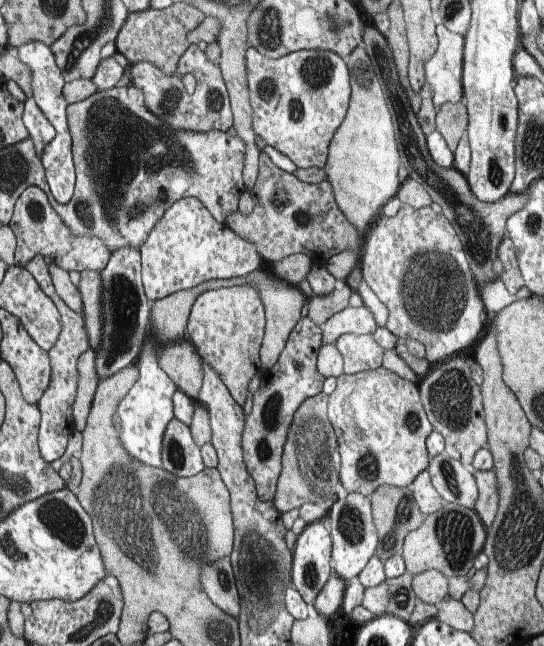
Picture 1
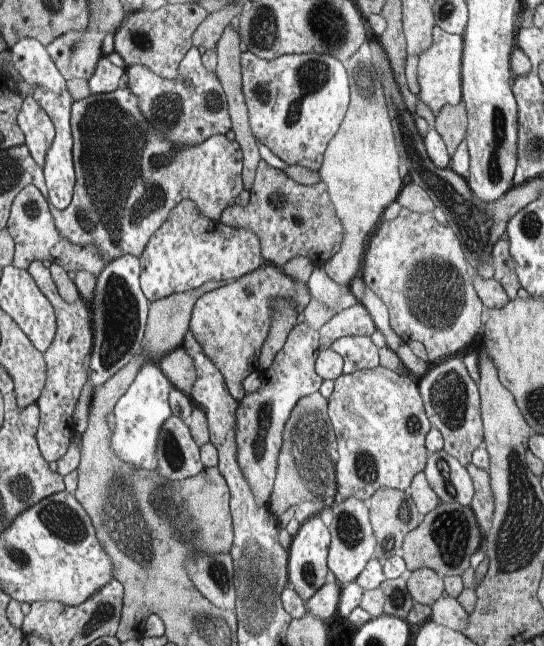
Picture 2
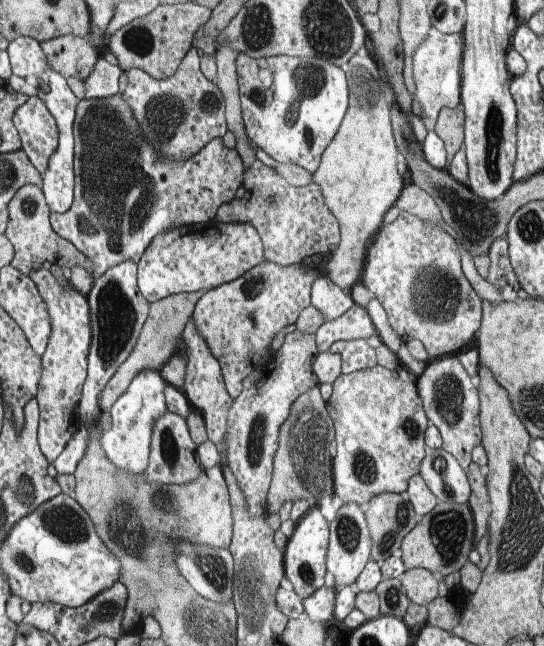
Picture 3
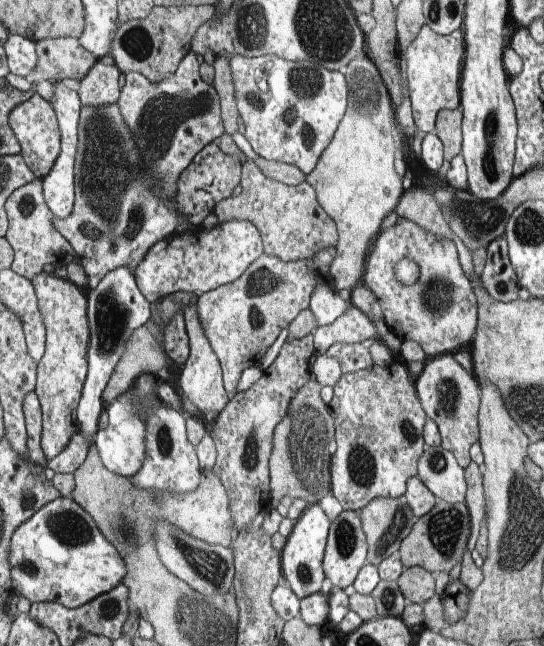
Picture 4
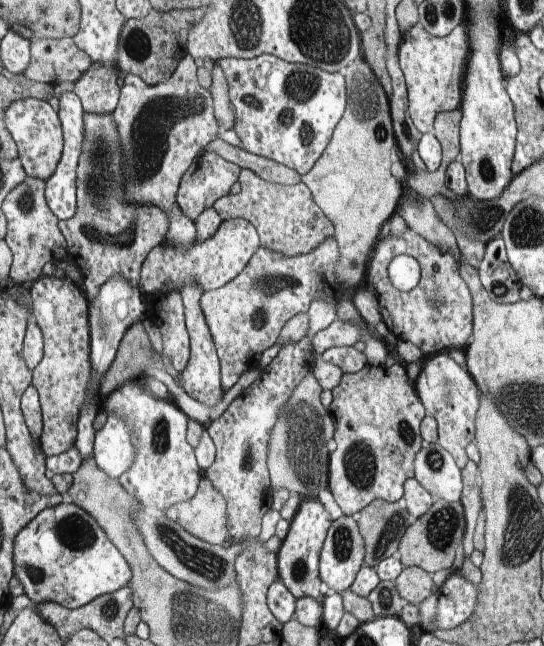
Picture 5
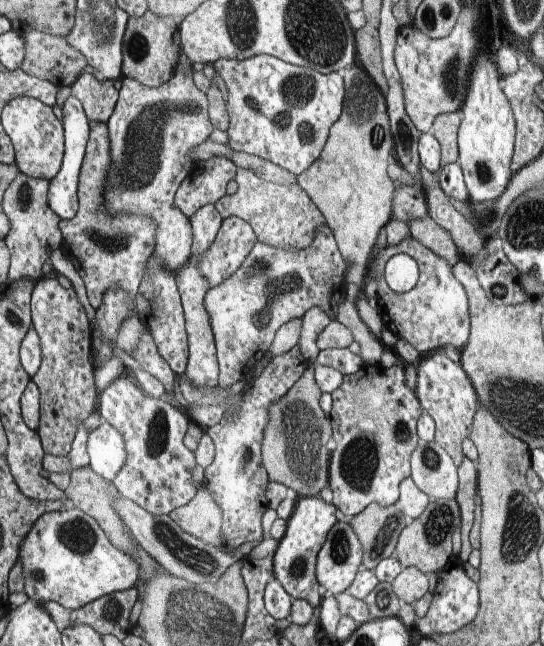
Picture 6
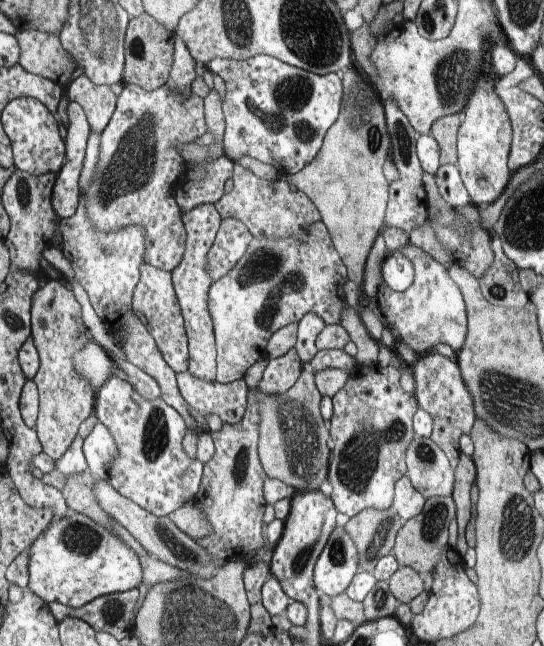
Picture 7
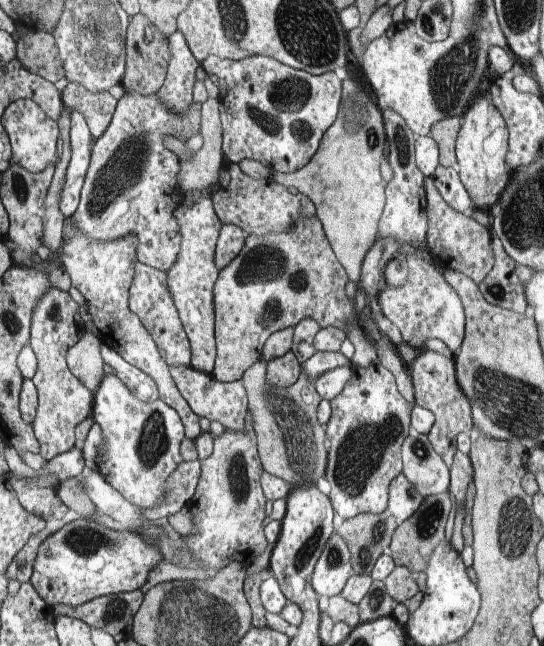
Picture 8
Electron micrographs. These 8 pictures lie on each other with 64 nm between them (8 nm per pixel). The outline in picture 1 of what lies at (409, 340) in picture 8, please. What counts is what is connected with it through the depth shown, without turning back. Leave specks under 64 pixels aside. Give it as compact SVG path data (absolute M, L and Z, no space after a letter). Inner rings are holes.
M401 204L398 214L391 218L380 216L371 234L364 240L359 268L363 280L388 308L390 315L385 328L401 340L420 342L425 347L425 359L430 365L442 363L452 354L458 354L480 340L486 311L479 295L478 282L471 272L466 247L455 226L443 214L436 214L431 206L416 209Z

